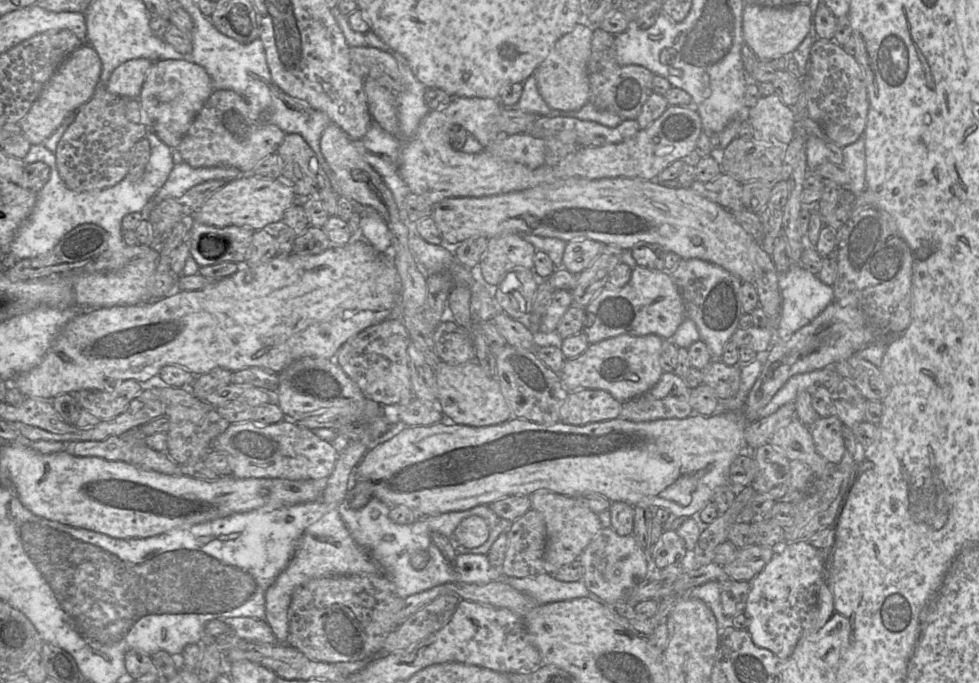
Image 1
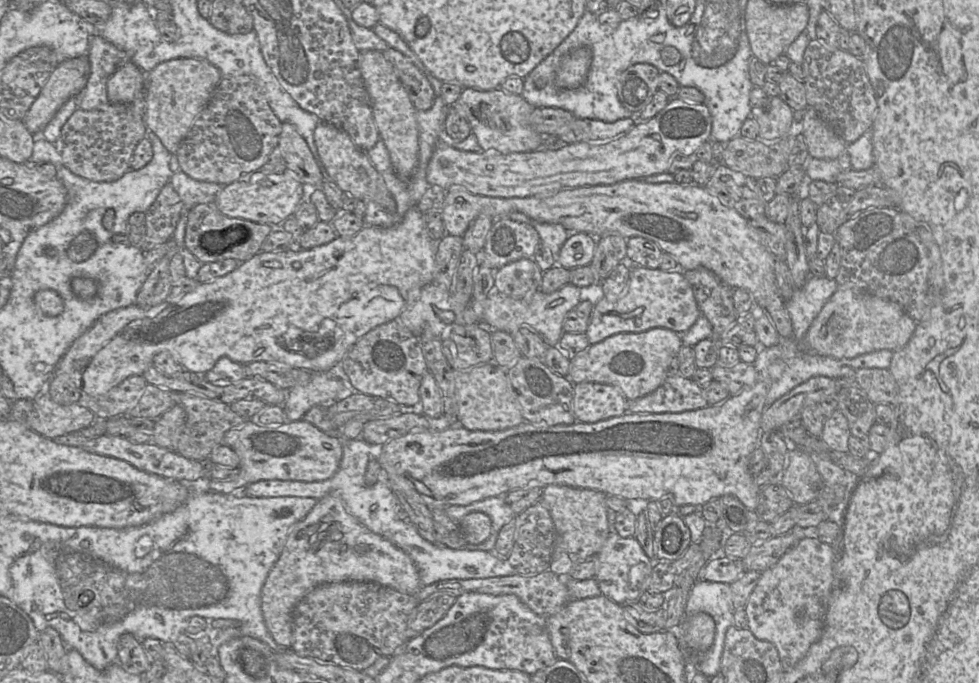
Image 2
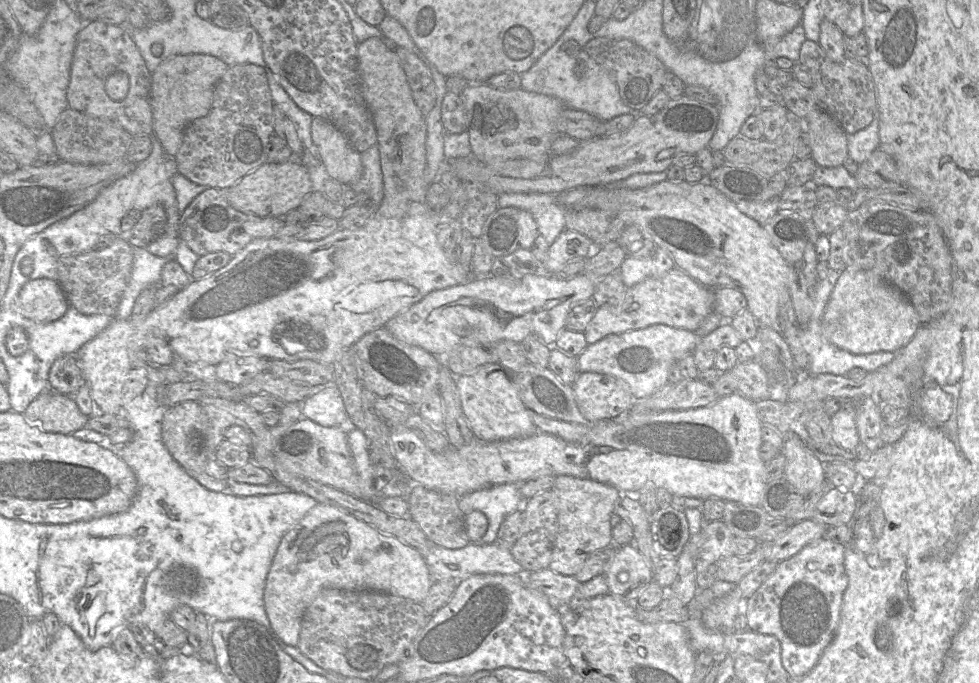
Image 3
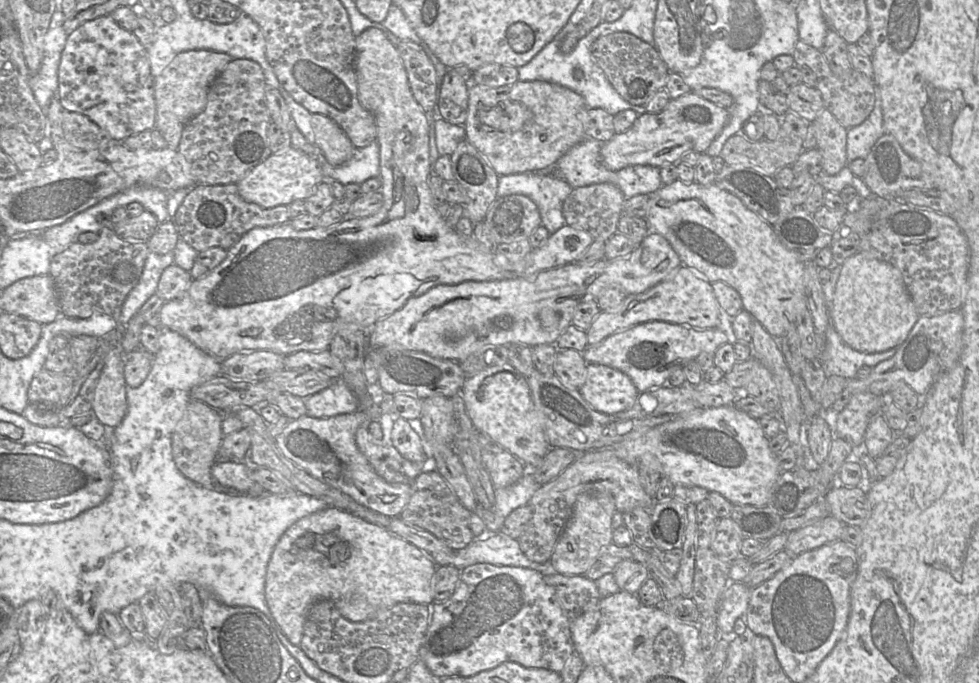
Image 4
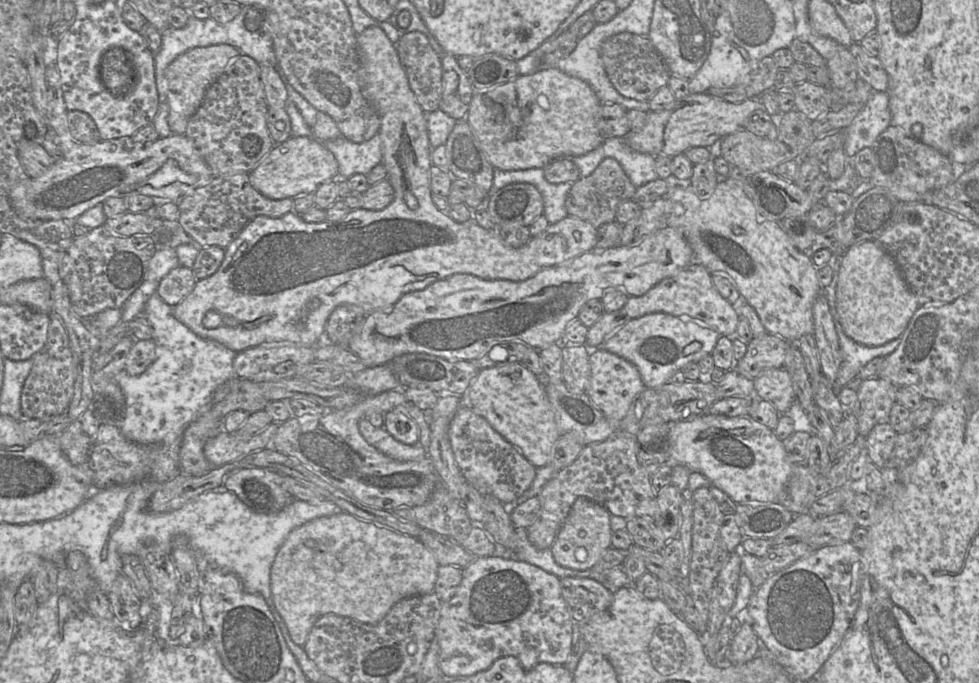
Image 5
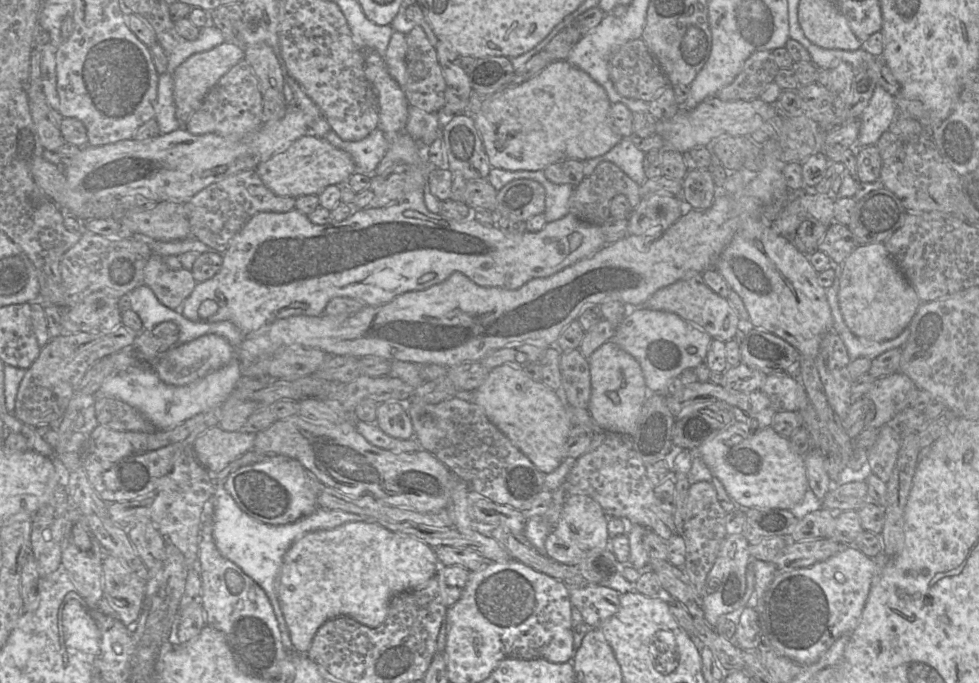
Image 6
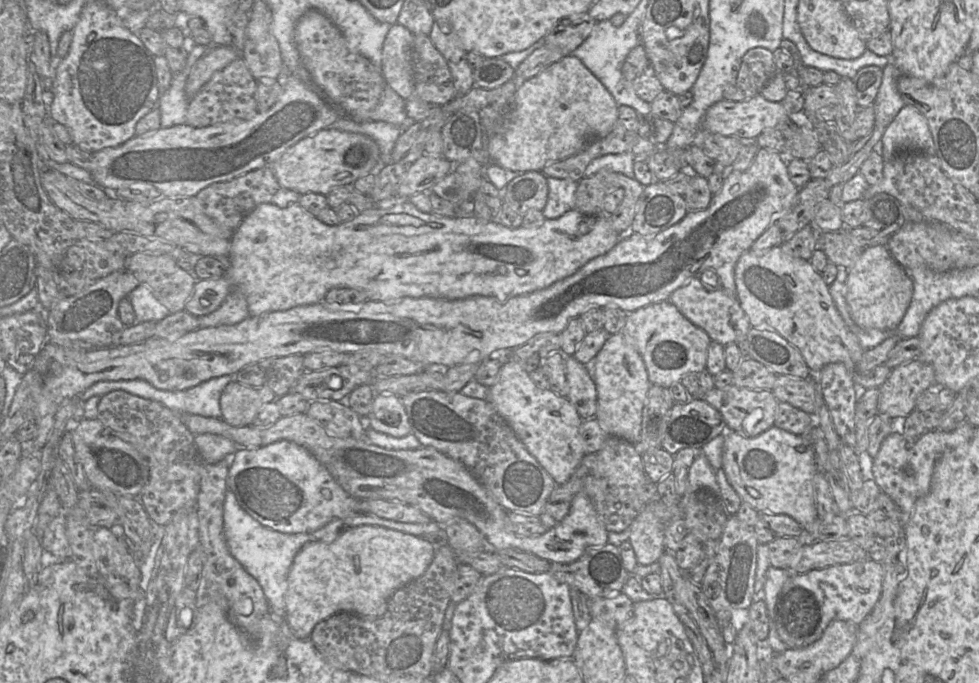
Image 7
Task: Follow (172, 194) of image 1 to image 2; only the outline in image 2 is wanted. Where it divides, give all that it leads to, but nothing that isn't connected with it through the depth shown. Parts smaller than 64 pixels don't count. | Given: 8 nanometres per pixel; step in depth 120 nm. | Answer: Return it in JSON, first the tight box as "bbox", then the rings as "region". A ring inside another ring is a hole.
{"bbox":[169,170,223,211],"region":[[[180,170],[173,173],[169,182],[187,211],[198,204],[214,202],[217,194],[223,188],[217,183],[195,180]]]}

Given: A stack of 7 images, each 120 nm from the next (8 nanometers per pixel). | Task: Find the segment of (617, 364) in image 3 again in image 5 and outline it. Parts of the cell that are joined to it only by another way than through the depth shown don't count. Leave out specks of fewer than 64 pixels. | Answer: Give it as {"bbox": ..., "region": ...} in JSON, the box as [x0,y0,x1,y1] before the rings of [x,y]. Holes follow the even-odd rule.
{"bbox":[599,313,722,388],"region":[[[652,313],[628,321],[608,336],[599,348],[603,348],[634,364],[641,375],[645,388],[657,388],[667,384],[668,379],[675,372],[682,370],[688,364],[698,364],[705,356],[711,355],[720,336],[722,335],[708,326],[702,326],[692,321],[683,321],[681,318],[667,313]],[[693,342],[699,342],[701,349],[698,352],[684,356],[684,348]]]}

